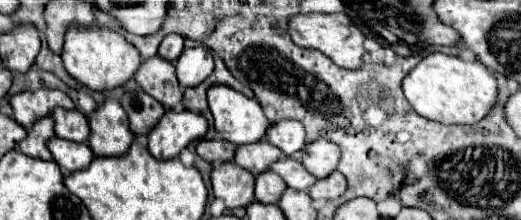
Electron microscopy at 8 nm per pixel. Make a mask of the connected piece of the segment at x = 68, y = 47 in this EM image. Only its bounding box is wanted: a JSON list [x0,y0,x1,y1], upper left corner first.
[61,25,143,91]

